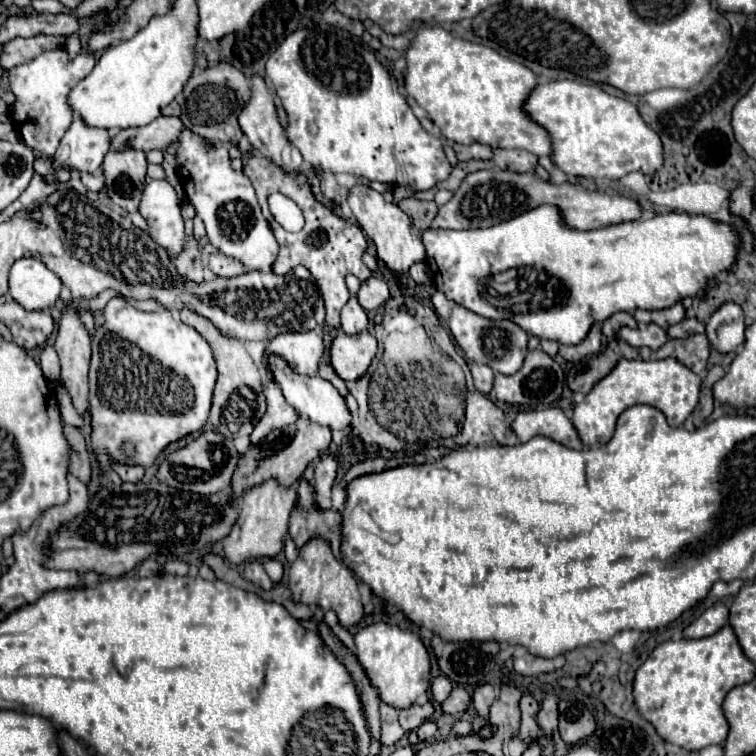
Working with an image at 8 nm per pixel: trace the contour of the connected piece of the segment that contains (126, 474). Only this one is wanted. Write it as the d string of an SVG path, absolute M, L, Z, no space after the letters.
M113 464L115 472L121 476L123 482L141 482L141 478L145 476L145 470L141 466L119 466L119 464Z

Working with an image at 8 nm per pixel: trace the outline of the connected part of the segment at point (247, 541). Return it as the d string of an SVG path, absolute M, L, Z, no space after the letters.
M307 467L303 475L291 486L281 486L277 480L269 478L261 482L259 486L249 488L243 498L239 498L241 514L237 524L233 526L231 534L223 540L223 550L225 556L231 564L241 564L251 558L273 558L281 552L283 548L283 538L287 534L287 522L289 522L289 512L295 504L297 498L297 488L301 480L312 481L314 474L313 467Z

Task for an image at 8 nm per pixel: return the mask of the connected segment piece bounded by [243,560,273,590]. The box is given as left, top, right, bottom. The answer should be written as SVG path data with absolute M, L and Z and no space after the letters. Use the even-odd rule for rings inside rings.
M253 560L253 562L249 562L249 564L245 566L243 576L245 576L249 582L253 582L253 584L261 586L263 590L271 590L271 586L273 586L273 582L269 580L267 572L263 570L263 566L261 566L257 560Z

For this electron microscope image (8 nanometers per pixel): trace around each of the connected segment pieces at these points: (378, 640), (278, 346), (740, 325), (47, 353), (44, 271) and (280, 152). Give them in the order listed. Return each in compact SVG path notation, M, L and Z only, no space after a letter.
M375 622L361 628L355 634L357 658L371 676L371 684L377 688L379 698L395 708L409 708L421 694L431 686L431 660L425 644L411 630L391 626L385 622Z
M315 330L285 332L273 338L265 348L265 352L279 354L299 374L317 376L317 370L325 352L325 344L323 344L323 336L317 334Z
M727 302L707 322L707 338L719 352L733 352L745 342L745 314L741 306Z
M45 346L43 352L41 352L41 360L39 360L41 368L43 368L43 374L49 378L49 380L61 380L61 366L59 366L59 356L55 352L53 346Z
M19 258L9 272L9 294L25 310L45 310L59 300L63 282L37 258Z
M259 74L251 76L251 98L245 104L245 108L241 110L239 126L241 126L243 134L247 134L249 142L253 144L253 148L257 152L261 152L265 158L269 158L271 162L275 162L277 166L281 166L285 170L297 170L299 168L299 164L293 162L293 146L289 144L289 140L285 136L285 130L279 124L277 110L275 110L275 98L273 98L273 94L271 94L265 78L259 76Z

